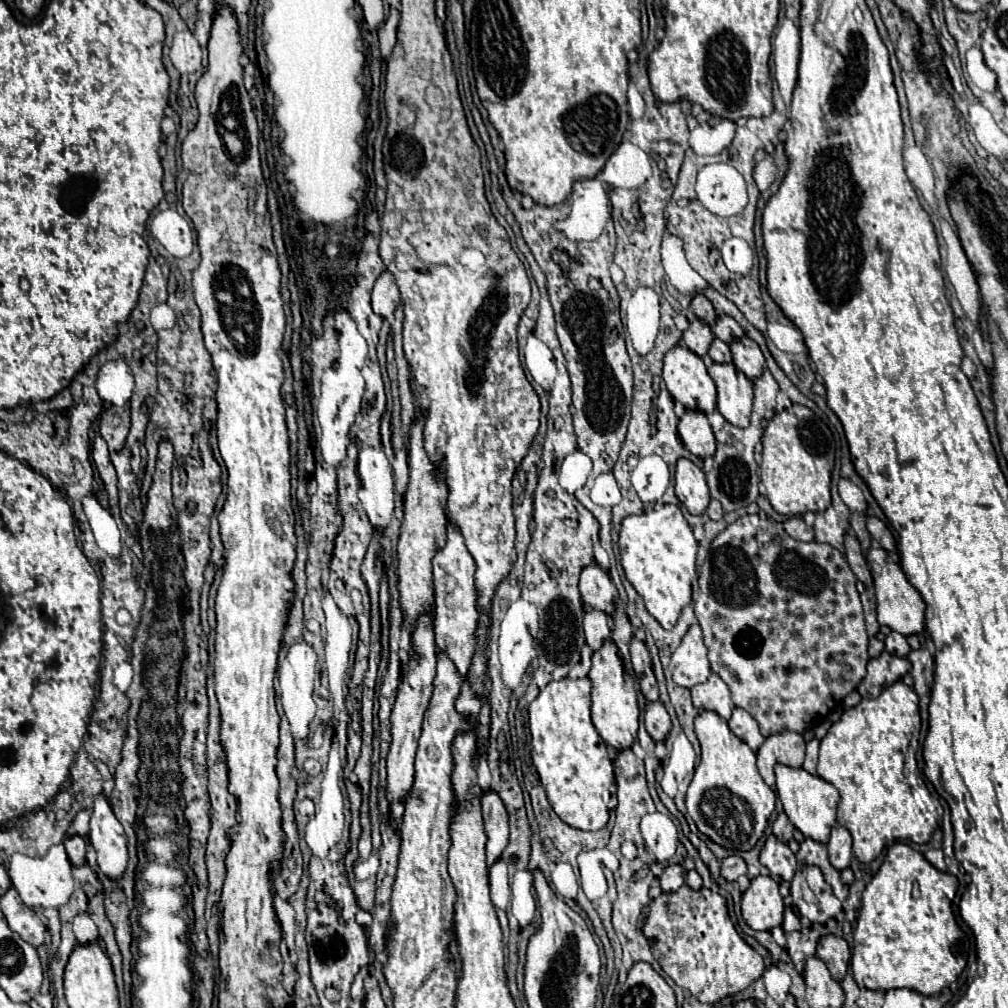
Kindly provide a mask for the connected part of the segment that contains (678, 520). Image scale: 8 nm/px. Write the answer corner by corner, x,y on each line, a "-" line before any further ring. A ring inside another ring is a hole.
659,505
653,511
625,517
619,531
619,553
625,575
643,597
647,611
665,629
671,629
681,609
691,603
691,583
697,579
697,541
681,509
677,505

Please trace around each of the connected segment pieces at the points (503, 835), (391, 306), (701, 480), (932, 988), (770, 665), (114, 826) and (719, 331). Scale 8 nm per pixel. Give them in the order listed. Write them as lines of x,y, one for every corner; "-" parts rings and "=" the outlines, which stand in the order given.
489,789
481,797
483,823
487,831
487,865
497,861
509,841
509,817
497,791
=
385,271
373,287
373,299
371,299
373,311
379,313
381,317
391,317
399,303
401,303
401,293
395,285
395,279
389,271
=
681,457
677,461
675,495
693,515
701,515
711,501
705,473
691,459
=
895,843
889,847
887,857
875,877
863,891
861,915
853,929
853,957
851,971
859,985
875,991
887,991
897,987
913,989
921,995
933,995
953,983
967,965
969,937
959,927
953,913
953,899
957,891
957,877
935,869
919,851
905,843
=
743,515
739,517
735,523
727,525
725,531
721,531
709,549
707,559
701,565
701,573
699,573
699,599
695,601
695,615
697,621
703,629
705,635
705,645
709,649
709,661
711,661
711,669
715,673
719,673
723,677
723,681
727,683
727,687
731,689
733,695
733,703
737,707
747,709
759,723
761,733
767,737
767,733
775,733
775,731
799,731
803,733
813,721
823,719
835,705
839,705
843,701
843,697
847,693
851,693
859,681
865,677
865,665
869,661
869,653
867,653
867,631
865,631
865,619
863,619
863,609
861,609
861,601
859,601
859,593
855,589
855,575
851,573
851,567
847,565
847,559
831,545
827,543
805,543
805,541
797,541
793,537
789,537
781,523
761,523
759,515
=
103,793
95,797
89,839
97,851
99,869
109,879
119,879
127,867
127,837
=
721,315
719,321
713,325
713,333
715,333
715,337
719,337
721,341
731,343
731,341
735,341
735,339
739,339
739,337
743,335
743,329
739,327
739,323
737,323
733,317

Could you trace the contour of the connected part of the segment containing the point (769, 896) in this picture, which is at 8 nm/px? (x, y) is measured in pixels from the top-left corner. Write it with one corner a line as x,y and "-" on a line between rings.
763,875
751,879
749,889
743,893
741,911
751,929
771,931
775,925
781,925
785,905
779,893
779,883

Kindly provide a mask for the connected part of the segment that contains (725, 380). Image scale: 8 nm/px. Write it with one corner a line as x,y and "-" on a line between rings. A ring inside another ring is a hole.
705,357
707,371
717,385
717,409
733,425
747,427
753,407
753,383
733,363
715,363

